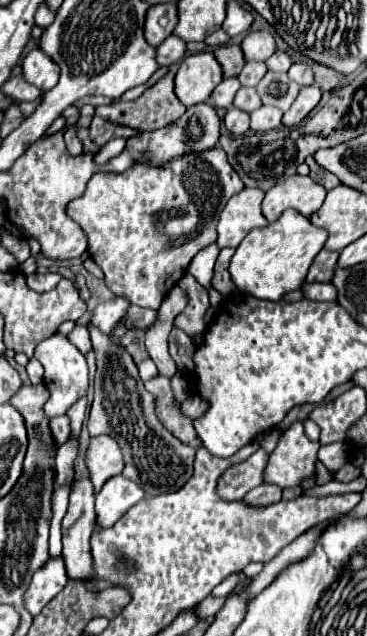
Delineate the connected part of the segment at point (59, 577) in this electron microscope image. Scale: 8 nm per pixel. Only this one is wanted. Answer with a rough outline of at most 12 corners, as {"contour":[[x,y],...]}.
{"contour":[[49,559],[27,589],[37,615],[65,587],[63,561]]}

